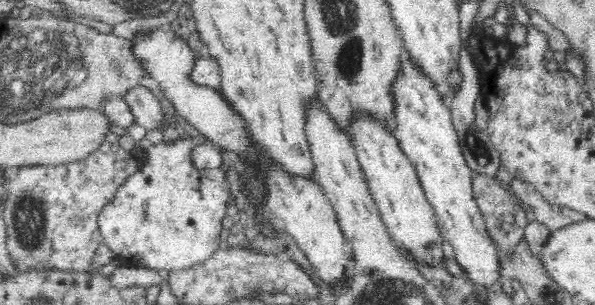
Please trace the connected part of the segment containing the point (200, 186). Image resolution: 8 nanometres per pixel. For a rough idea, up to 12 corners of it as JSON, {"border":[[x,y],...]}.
{"border":[[189,133],[142,143],[100,207],[122,263],[184,270],[213,257],[235,203]]}

